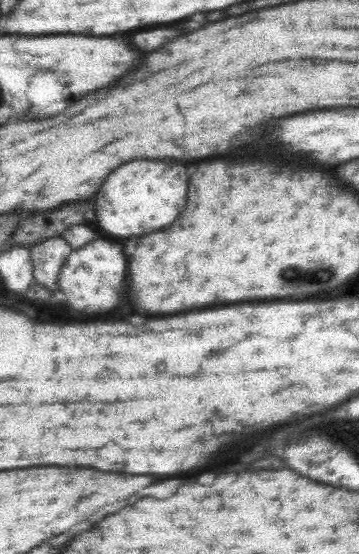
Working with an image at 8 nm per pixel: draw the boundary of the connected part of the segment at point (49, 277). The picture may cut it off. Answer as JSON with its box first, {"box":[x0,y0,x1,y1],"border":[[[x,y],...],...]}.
{"box":[29,237,71,291],"border":[[[62,237],[44,239],[29,247],[35,283],[44,285],[50,291],[58,291],[58,271],[71,251],[70,245]]]}

